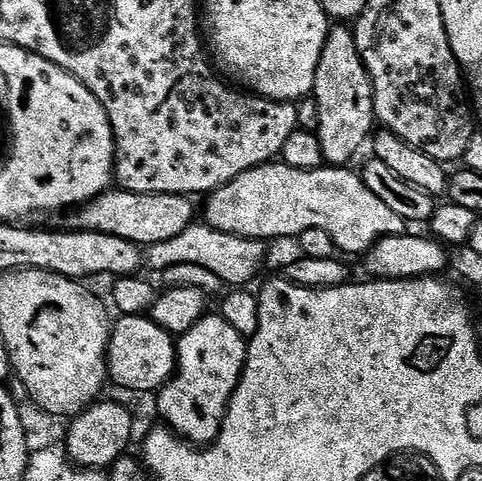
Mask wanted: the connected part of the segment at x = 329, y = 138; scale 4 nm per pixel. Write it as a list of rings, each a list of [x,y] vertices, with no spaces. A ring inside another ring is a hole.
[[[335,24],[327,31],[325,48],[321,48],[321,60],[317,64],[317,76],[315,77],[315,88],[313,97],[319,106],[319,143],[323,153],[324,163],[346,167],[347,162],[363,146],[363,141],[370,139],[373,134],[371,125],[376,125],[375,101],[373,100],[373,88],[371,87],[371,78],[367,75],[365,64],[357,52],[355,35],[346,25]]]

